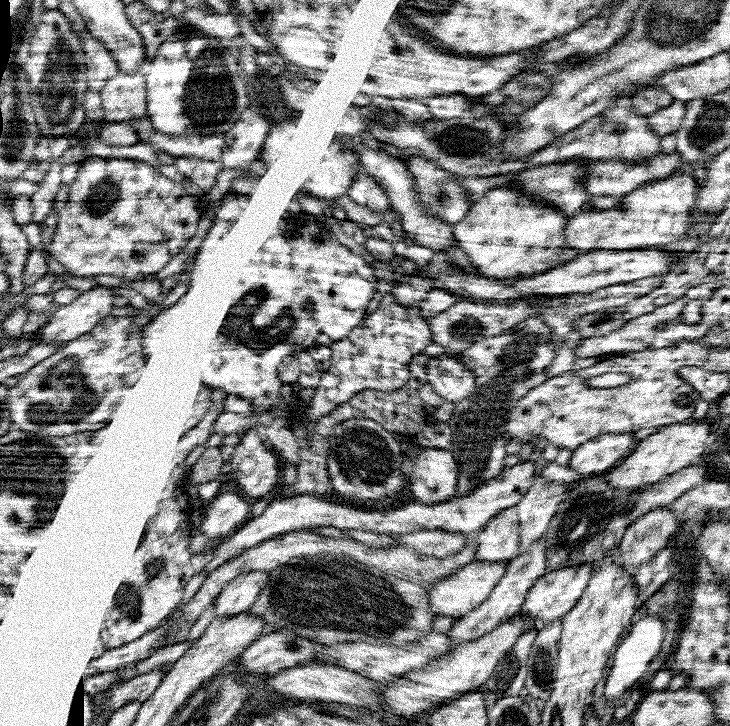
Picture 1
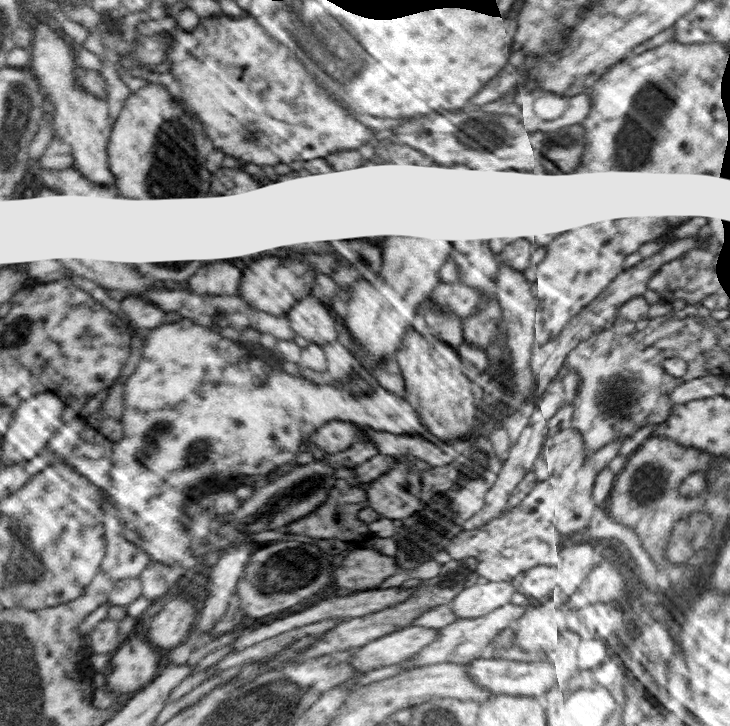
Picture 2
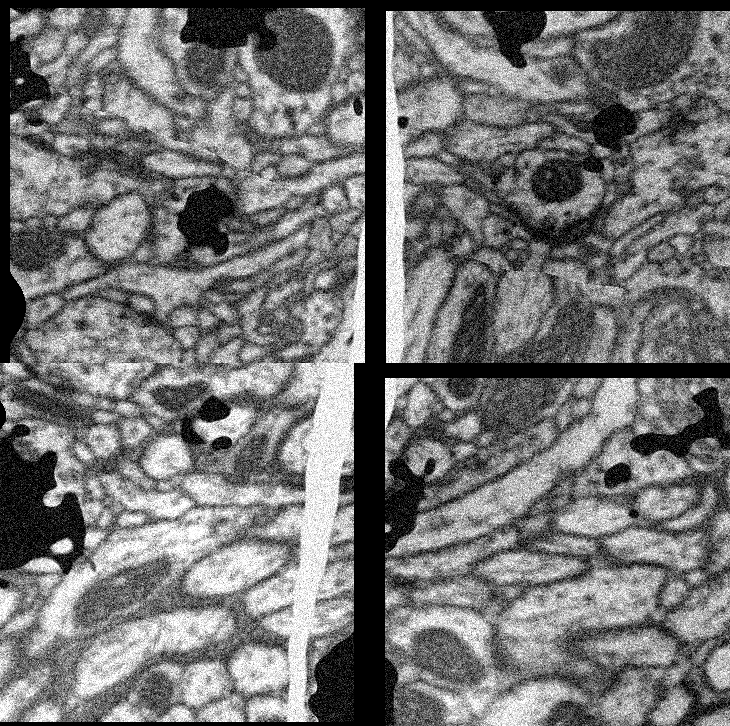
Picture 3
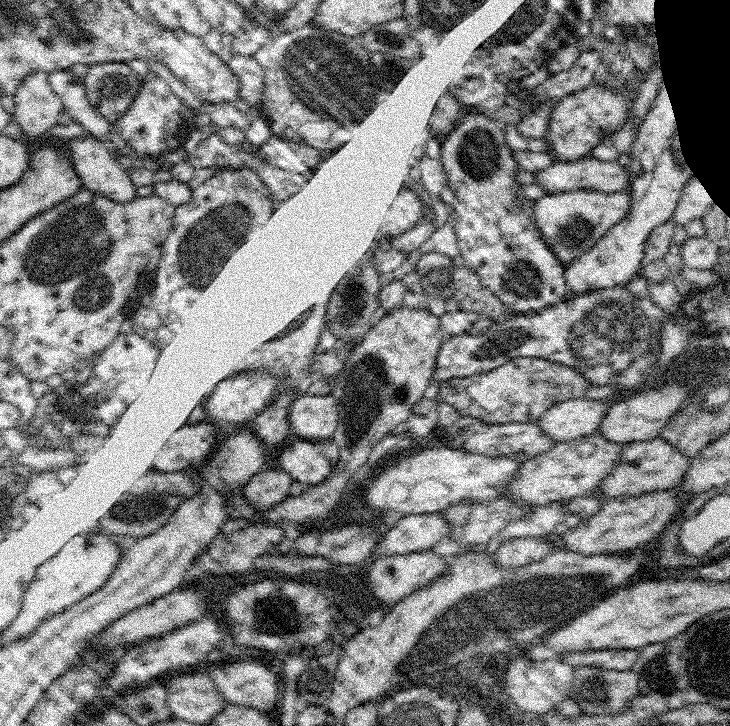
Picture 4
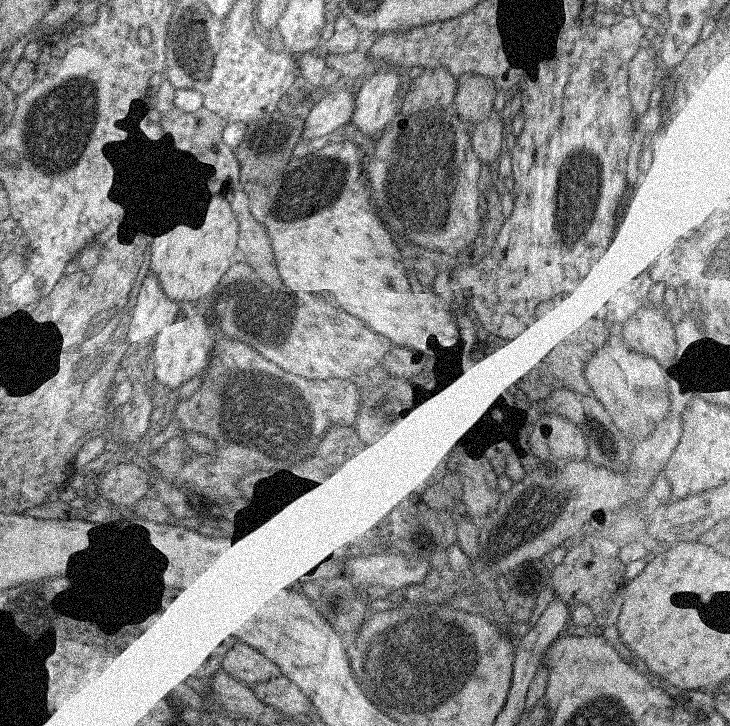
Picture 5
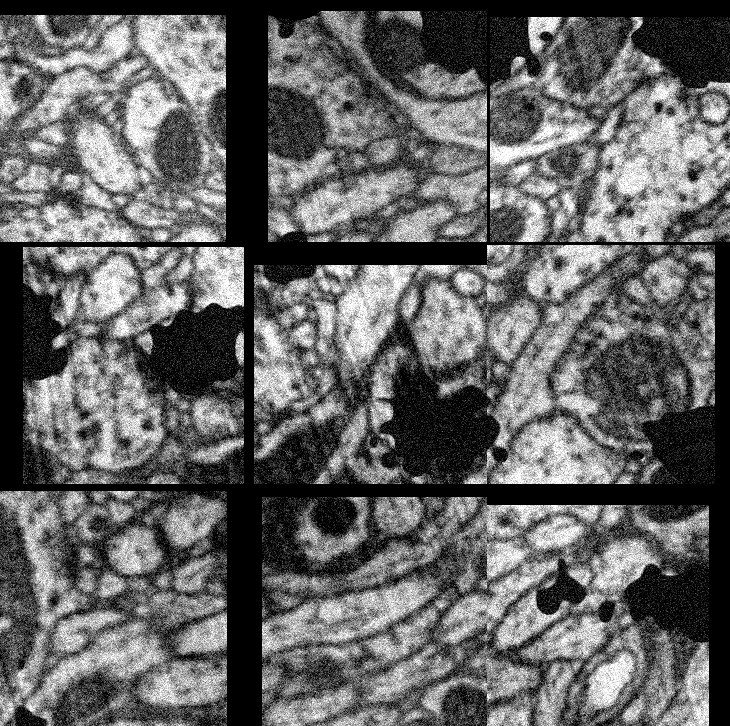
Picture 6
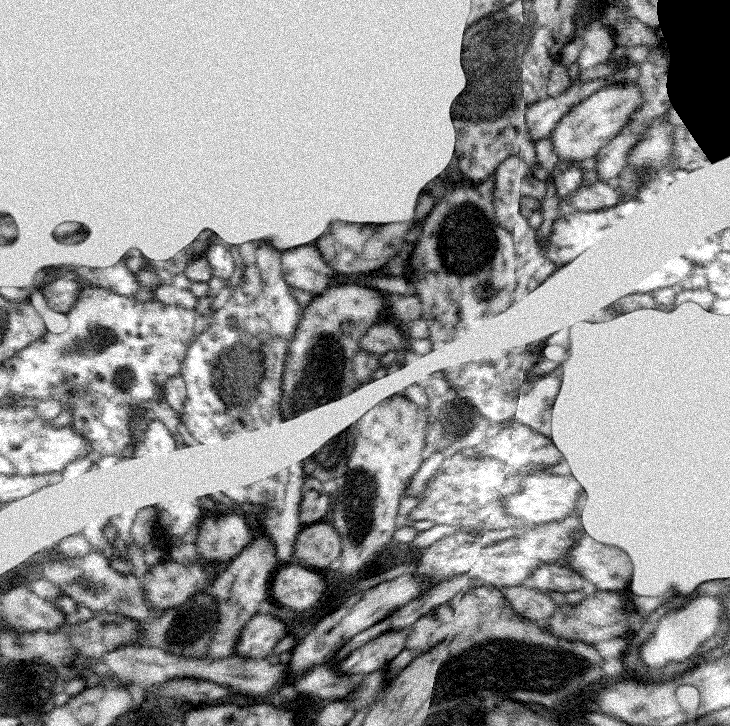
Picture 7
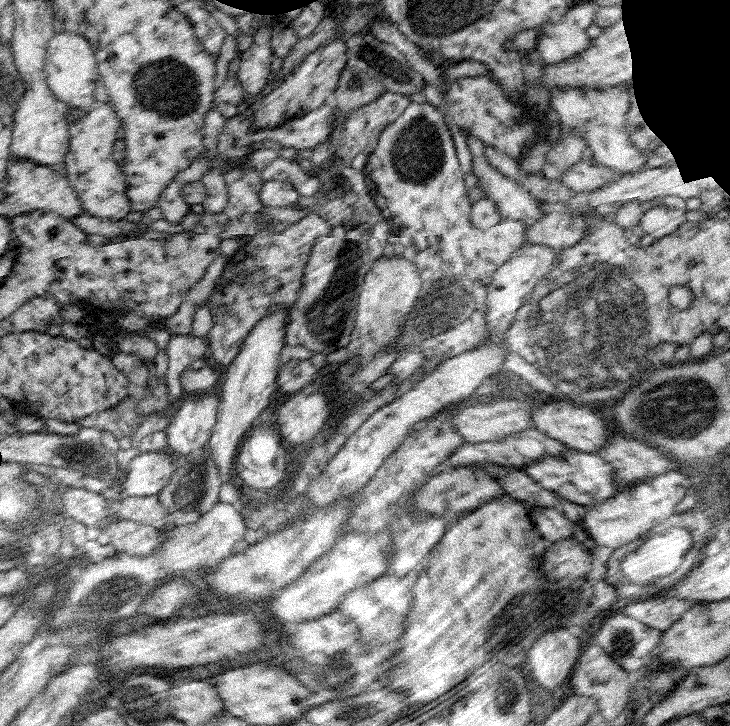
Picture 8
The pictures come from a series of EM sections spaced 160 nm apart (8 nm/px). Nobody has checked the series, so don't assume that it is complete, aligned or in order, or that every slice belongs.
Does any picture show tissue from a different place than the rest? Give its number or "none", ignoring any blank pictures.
5

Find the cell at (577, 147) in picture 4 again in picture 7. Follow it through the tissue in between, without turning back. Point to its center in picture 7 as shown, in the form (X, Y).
(589, 127)

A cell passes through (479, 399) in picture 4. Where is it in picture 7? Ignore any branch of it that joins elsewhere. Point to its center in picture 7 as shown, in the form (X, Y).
(473, 493)

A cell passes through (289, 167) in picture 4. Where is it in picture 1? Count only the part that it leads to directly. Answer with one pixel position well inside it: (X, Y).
(363, 190)

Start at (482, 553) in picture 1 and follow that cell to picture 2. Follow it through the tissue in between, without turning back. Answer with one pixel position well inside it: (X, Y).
(438, 617)

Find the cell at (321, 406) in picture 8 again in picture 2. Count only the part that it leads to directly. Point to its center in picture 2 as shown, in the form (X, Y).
(366, 570)

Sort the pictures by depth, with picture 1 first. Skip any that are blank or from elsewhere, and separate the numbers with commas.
1, 2, 6, 3, 8, 7, 4

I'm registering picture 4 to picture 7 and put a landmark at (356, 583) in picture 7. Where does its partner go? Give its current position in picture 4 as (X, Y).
(355, 464)

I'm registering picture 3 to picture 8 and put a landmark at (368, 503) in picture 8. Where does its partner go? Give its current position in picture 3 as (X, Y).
(472, 548)

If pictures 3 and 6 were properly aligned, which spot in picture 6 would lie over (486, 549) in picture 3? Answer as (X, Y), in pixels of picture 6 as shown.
(475, 586)

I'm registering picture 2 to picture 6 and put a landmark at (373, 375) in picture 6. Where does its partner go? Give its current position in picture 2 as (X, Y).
(369, 454)

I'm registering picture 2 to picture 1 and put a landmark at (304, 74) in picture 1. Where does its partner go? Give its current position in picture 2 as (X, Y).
(259, 167)

